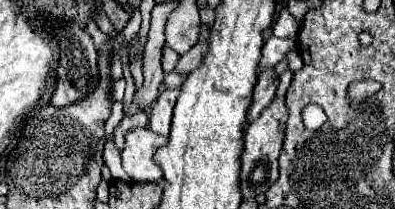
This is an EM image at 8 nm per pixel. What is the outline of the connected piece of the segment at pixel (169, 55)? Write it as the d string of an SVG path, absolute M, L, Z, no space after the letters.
M164 47L164 53L162 53L162 69L164 69L164 73L174 71L178 59L180 59L180 55L176 51L172 51L170 47Z

